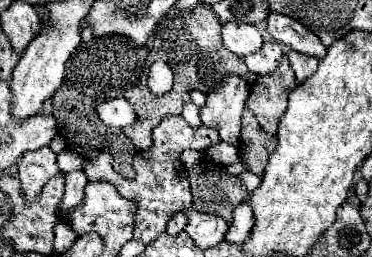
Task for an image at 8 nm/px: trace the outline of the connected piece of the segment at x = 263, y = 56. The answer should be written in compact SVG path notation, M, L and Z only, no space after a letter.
M263 42L261 50L251 56L245 56L245 64L253 74L269 74L283 58L283 50L277 42Z

